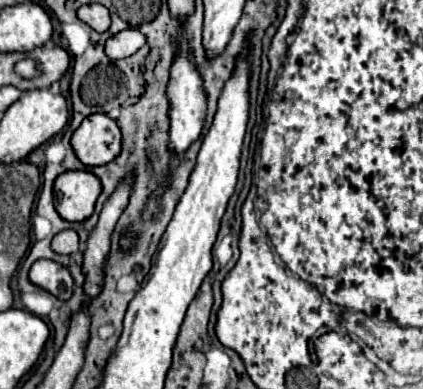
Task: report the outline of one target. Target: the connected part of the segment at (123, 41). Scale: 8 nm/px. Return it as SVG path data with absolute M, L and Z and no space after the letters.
M128 28L128 30L118 32L116 36L112 36L112 38L106 42L106 54L108 54L112 60L128 58L128 56L132 56L134 52L138 52L138 50L144 46L144 42L146 42L146 38L144 38L144 34L140 34L140 30Z

